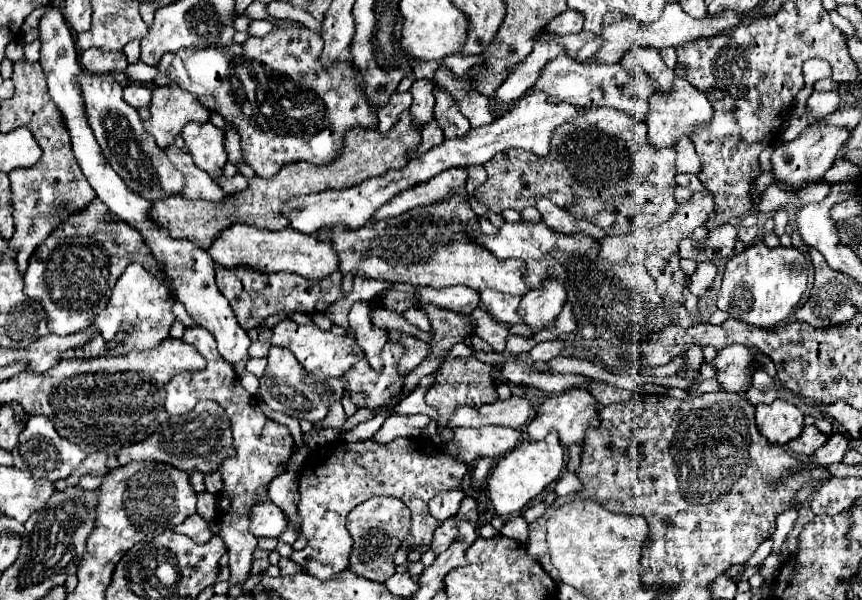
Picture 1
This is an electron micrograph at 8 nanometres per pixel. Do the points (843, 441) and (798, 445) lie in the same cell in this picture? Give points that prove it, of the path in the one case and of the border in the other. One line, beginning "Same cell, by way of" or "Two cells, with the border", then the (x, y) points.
Two cells, with the border (810, 457), (812, 457), (812, 455), (816, 453), (817, 450), (820, 450), (821, 448), (823, 448), (823, 446), (825, 446), (828, 440), (828, 435)

